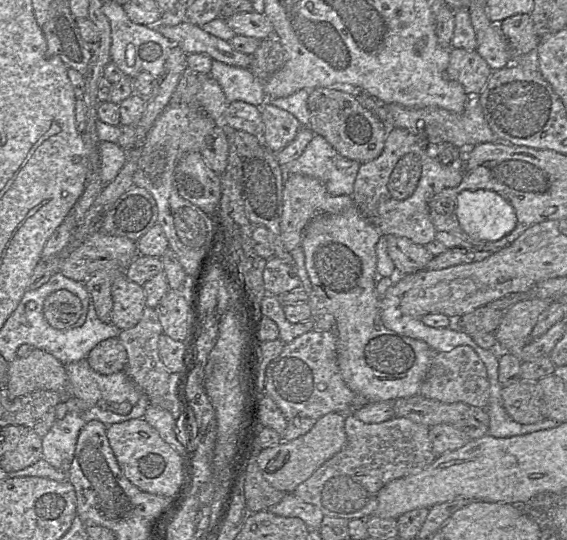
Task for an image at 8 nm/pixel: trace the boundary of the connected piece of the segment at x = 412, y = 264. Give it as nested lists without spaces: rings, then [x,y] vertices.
[[[385,235],[385,237],[388,255],[398,275],[424,270],[434,256],[425,246],[416,244],[408,238],[396,235]]]

